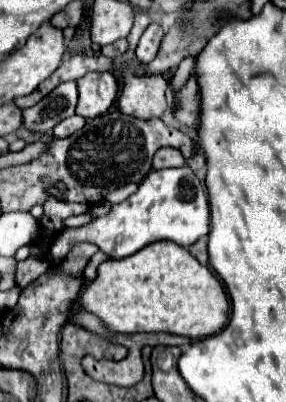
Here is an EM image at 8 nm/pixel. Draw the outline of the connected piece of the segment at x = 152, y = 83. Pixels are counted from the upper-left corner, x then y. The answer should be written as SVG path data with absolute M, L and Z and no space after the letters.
M124 73L124 87L117 99L117 107L122 113L138 119L162 117L168 109L166 103L168 81L162 75L136 77L134 73Z

